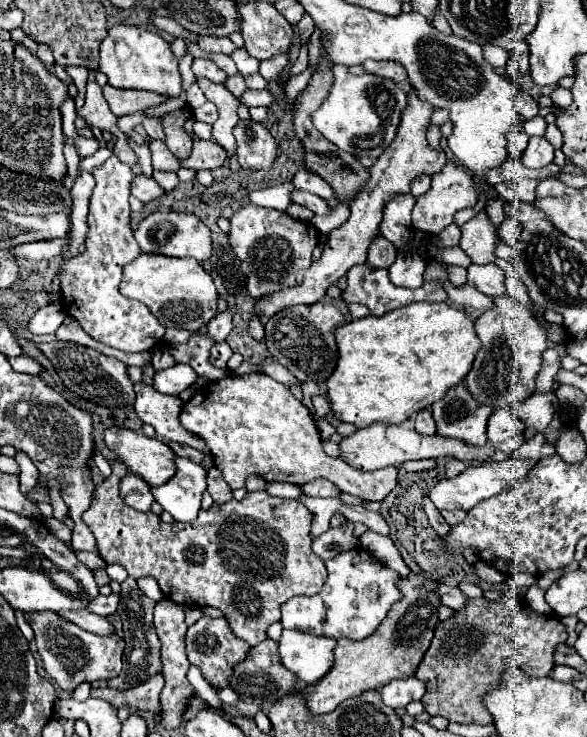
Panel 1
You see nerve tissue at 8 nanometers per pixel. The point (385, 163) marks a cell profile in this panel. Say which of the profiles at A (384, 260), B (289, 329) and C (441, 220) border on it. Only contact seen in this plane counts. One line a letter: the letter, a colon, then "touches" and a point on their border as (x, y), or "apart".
A: touches (369, 247)
B: touches (296, 304)
C: touches (439, 171)

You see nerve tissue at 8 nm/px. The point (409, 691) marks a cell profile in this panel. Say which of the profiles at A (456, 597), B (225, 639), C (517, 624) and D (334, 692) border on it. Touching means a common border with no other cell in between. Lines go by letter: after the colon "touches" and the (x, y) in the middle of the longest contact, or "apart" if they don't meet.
A: apart
B: apart
C: touches (425, 685)
D: touches (396, 678)

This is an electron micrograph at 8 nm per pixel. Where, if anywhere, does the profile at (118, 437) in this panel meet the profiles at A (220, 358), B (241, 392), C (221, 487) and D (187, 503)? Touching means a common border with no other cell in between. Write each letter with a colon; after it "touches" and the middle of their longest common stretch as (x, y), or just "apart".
A: apart
B: apart
C: apart
D: touches (170, 477)

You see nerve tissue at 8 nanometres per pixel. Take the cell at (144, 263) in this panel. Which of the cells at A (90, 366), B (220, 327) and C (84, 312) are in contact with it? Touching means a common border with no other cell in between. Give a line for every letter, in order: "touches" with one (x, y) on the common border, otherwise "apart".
A: apart
B: touches (209, 321)
C: touches (136, 299)

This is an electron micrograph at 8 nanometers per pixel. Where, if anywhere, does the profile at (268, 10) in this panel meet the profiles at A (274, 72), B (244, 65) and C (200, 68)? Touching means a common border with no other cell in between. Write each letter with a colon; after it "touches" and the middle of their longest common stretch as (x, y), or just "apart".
A: touches (274, 56)
B: touches (251, 55)
C: apart

